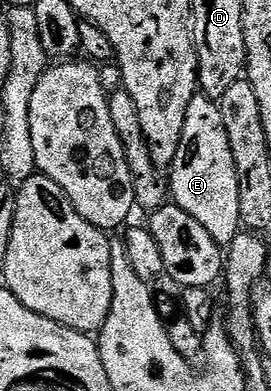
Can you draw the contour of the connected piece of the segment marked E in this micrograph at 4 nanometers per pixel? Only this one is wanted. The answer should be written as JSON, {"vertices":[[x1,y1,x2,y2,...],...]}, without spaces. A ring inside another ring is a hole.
{"vertices":[[201,93,192,97,186,109,174,163,168,169,169,194,173,204,202,224,221,247,232,245,242,231,238,198,240,180,221,109,213,98]]}

